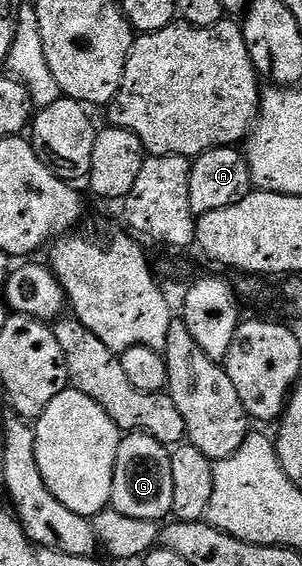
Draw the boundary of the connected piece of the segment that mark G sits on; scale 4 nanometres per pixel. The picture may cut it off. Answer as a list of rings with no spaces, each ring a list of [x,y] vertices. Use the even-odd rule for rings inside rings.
[[[128,433],[122,438],[117,447],[117,459],[113,471],[113,491],[111,492],[110,508],[121,515],[129,515],[129,519],[149,519],[162,522],[163,516],[168,516],[173,507],[173,467],[168,446],[157,443],[144,433]]]

